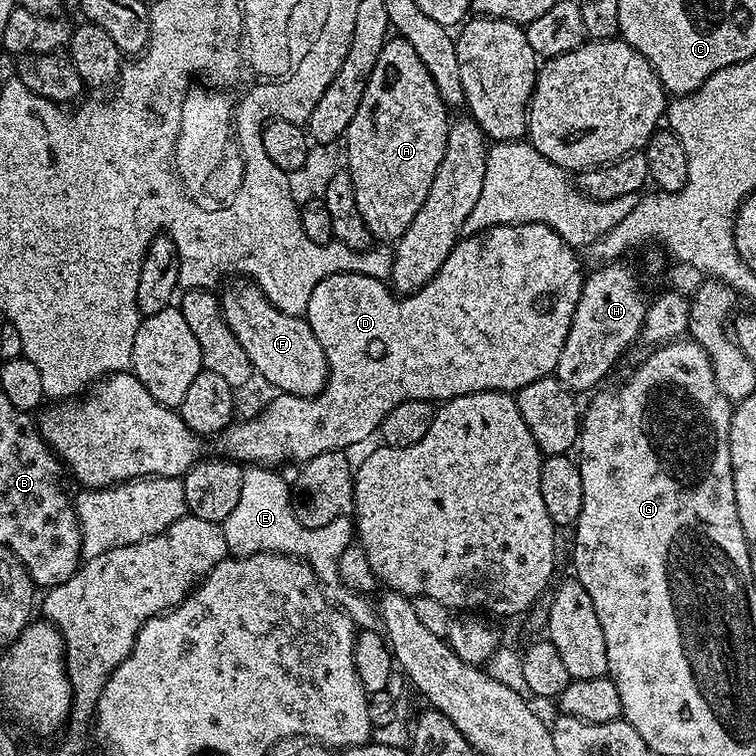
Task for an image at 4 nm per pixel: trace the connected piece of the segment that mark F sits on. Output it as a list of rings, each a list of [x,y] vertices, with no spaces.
[[[236,278],[229,284],[232,285],[220,296],[220,306],[224,309],[224,317],[230,330],[234,330],[238,342],[242,342],[242,350],[250,354],[255,375],[261,376],[266,383],[281,388],[288,396],[317,396],[328,382],[328,363],[326,350],[322,350],[318,338],[314,338],[307,319],[304,316],[291,316],[279,312],[268,301],[266,294],[262,294],[258,285],[247,278]]]

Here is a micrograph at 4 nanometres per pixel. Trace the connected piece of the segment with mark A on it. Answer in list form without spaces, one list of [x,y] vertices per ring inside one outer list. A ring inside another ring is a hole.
[[[390,38],[384,43],[382,54],[378,54],[378,62],[374,66],[374,74],[370,74],[370,82],[366,82],[366,91],[362,94],[362,102],[358,102],[358,111],[354,118],[350,118],[350,126],[342,137],[342,144],[348,147],[348,164],[346,170],[352,179],[354,198],[358,206],[358,214],[362,214],[362,222],[371,230],[373,237],[380,242],[395,242],[400,239],[401,234],[414,222],[414,214],[422,210],[422,202],[426,202],[426,194],[430,194],[430,182],[434,182],[434,174],[438,174],[438,166],[442,163],[442,154],[446,154],[446,142],[448,141],[448,130],[450,127],[450,109],[442,102],[438,94],[438,86],[434,86],[434,78],[430,78],[430,70],[426,70],[422,58],[418,58],[414,46],[403,38]]]

